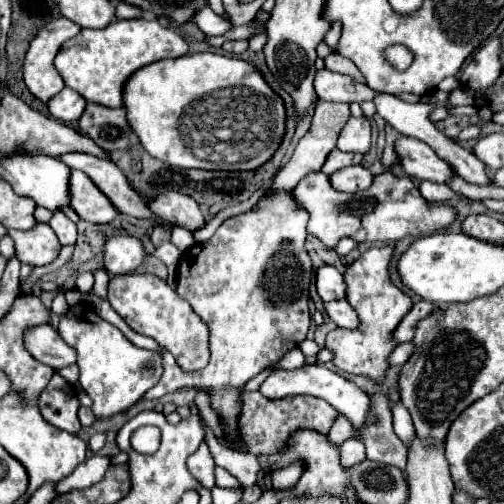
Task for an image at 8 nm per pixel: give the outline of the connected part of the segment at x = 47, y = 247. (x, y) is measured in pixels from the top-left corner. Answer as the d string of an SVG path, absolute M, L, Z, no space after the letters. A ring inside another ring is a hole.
M37 222L29 230L7 230L9 236L15 242L15 254L21 262L27 262L31 266L45 266L51 260L57 258L61 244L55 236L55 232L47 226Z

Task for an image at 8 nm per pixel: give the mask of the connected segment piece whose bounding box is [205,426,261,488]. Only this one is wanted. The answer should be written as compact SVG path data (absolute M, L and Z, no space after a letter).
M205 426L205 442L213 454L213 460L217 466L223 466L225 470L229 470L243 488L249 488L257 482L257 474L261 470L259 460L255 454L243 454L239 450L229 450L217 444L213 432Z

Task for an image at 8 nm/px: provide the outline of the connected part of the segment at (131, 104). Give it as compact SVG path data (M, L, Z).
M199 52L149 64L147 68L135 72L131 80L127 80L123 100L127 108L127 120L131 128L135 128L143 148L153 158L175 168L257 170L273 158L287 128L287 112L281 96L273 92L253 64L227 54Z

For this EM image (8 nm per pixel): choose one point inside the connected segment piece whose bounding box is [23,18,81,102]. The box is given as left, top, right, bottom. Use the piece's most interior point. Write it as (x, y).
(41, 77)

